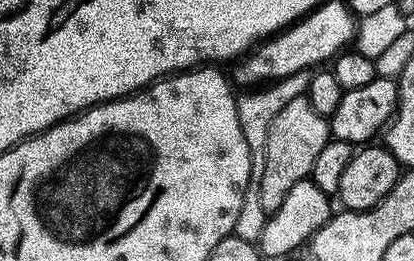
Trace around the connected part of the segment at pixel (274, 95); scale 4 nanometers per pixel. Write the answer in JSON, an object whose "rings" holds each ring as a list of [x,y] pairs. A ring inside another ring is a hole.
{"rings":[[[311,71],[299,72],[285,80],[278,80],[261,87],[259,90],[248,90],[238,100],[238,122],[242,122],[242,134],[246,134],[246,142],[250,142],[252,165],[250,166],[250,186],[242,206],[242,214],[238,214],[238,222],[234,226],[235,235],[243,240],[259,241],[262,230],[266,230],[266,222],[270,213],[262,210],[262,177],[266,171],[266,145],[270,143],[270,126],[274,126],[274,118],[290,106],[290,102],[303,100],[309,95],[308,87],[312,84]]]}

